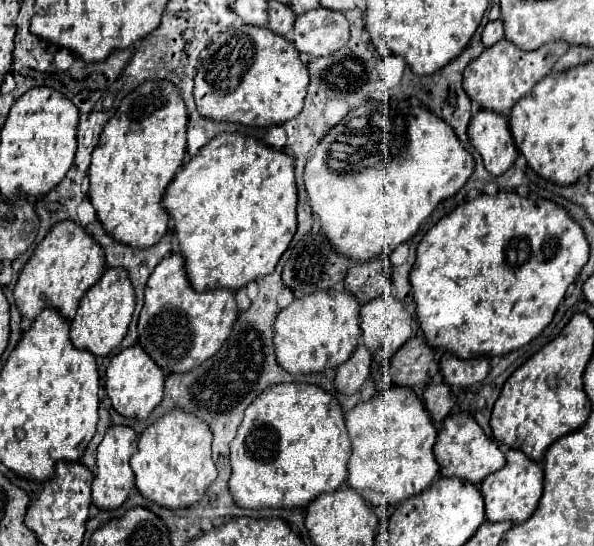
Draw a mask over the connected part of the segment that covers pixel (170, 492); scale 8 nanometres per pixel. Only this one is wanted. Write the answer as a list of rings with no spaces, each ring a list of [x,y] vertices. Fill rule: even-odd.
[[[176,409],[158,417],[158,421],[146,427],[140,435],[138,451],[130,459],[130,467],[136,475],[136,489],[146,499],[168,509],[194,505],[216,479],[216,467],[210,457],[212,439],[210,427],[188,411]]]

